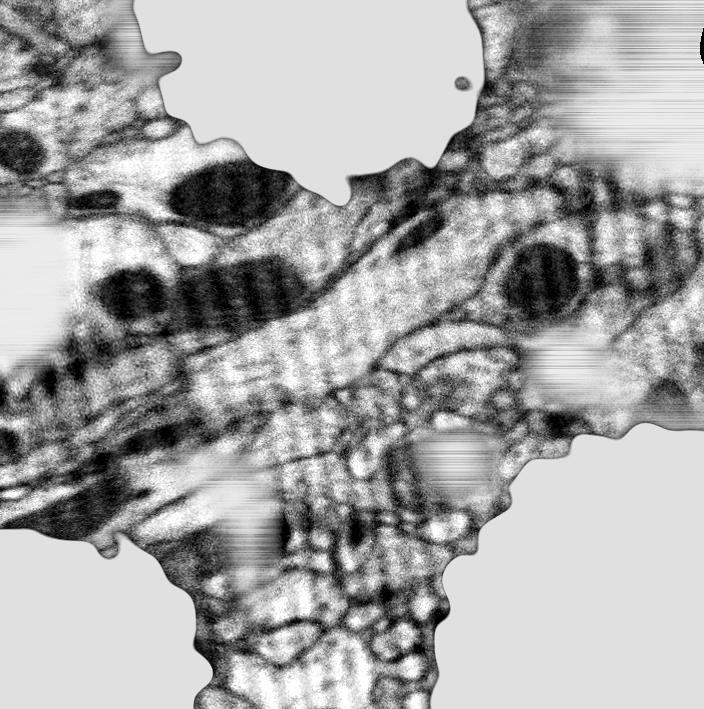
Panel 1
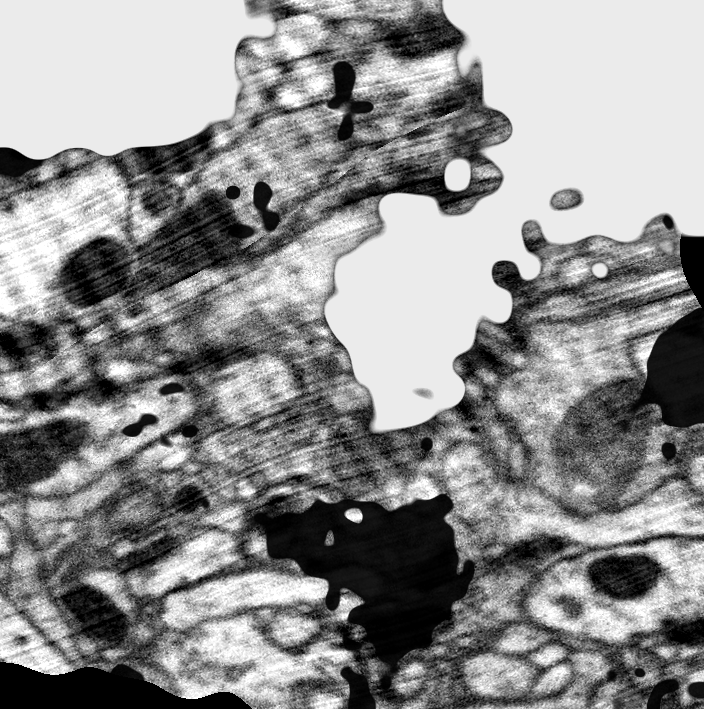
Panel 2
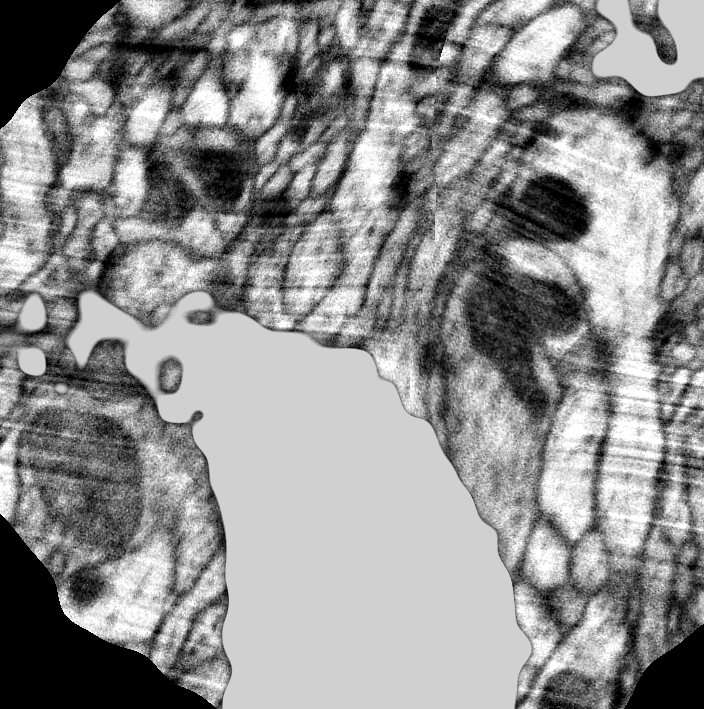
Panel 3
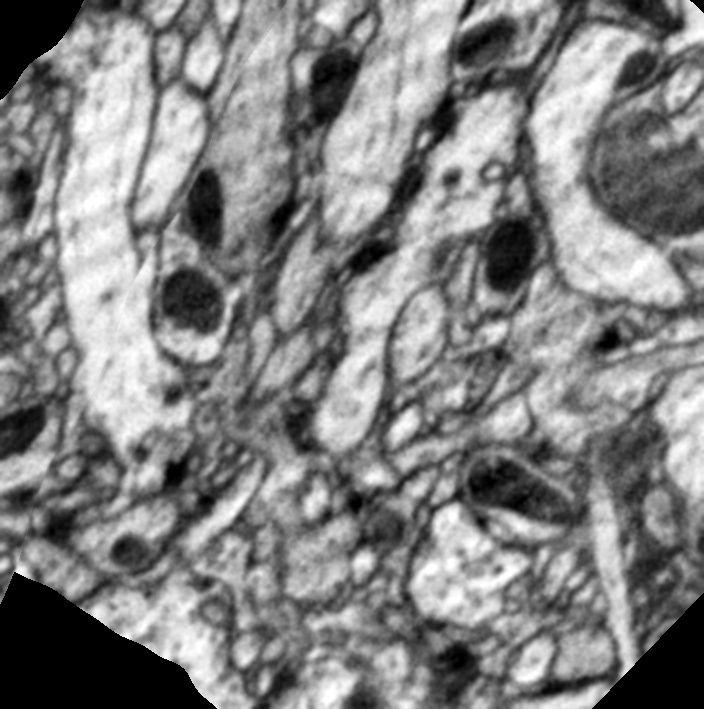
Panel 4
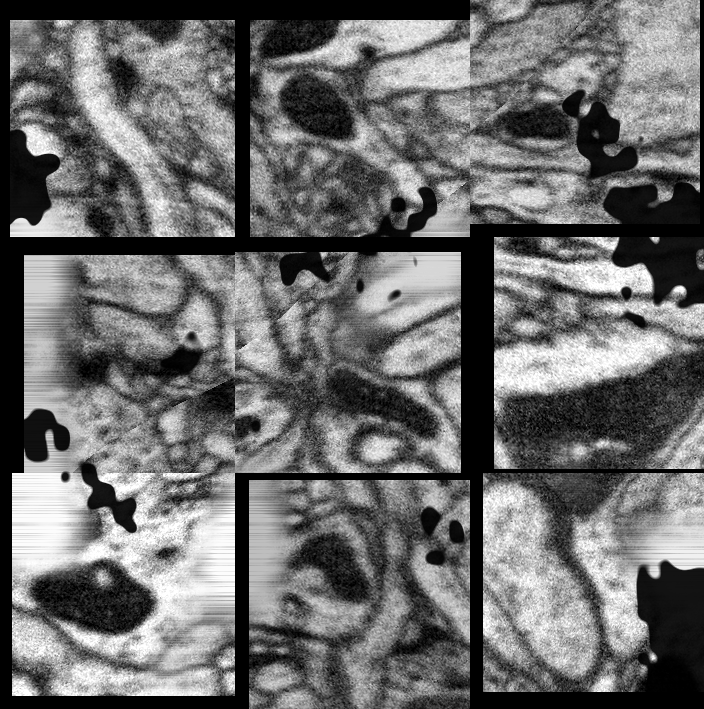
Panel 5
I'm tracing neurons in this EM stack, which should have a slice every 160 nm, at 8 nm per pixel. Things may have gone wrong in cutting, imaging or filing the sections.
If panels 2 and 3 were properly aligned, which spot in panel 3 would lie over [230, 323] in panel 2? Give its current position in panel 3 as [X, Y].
[396, 242]

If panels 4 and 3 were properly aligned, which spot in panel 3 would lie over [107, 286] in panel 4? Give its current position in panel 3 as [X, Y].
[614, 368]

